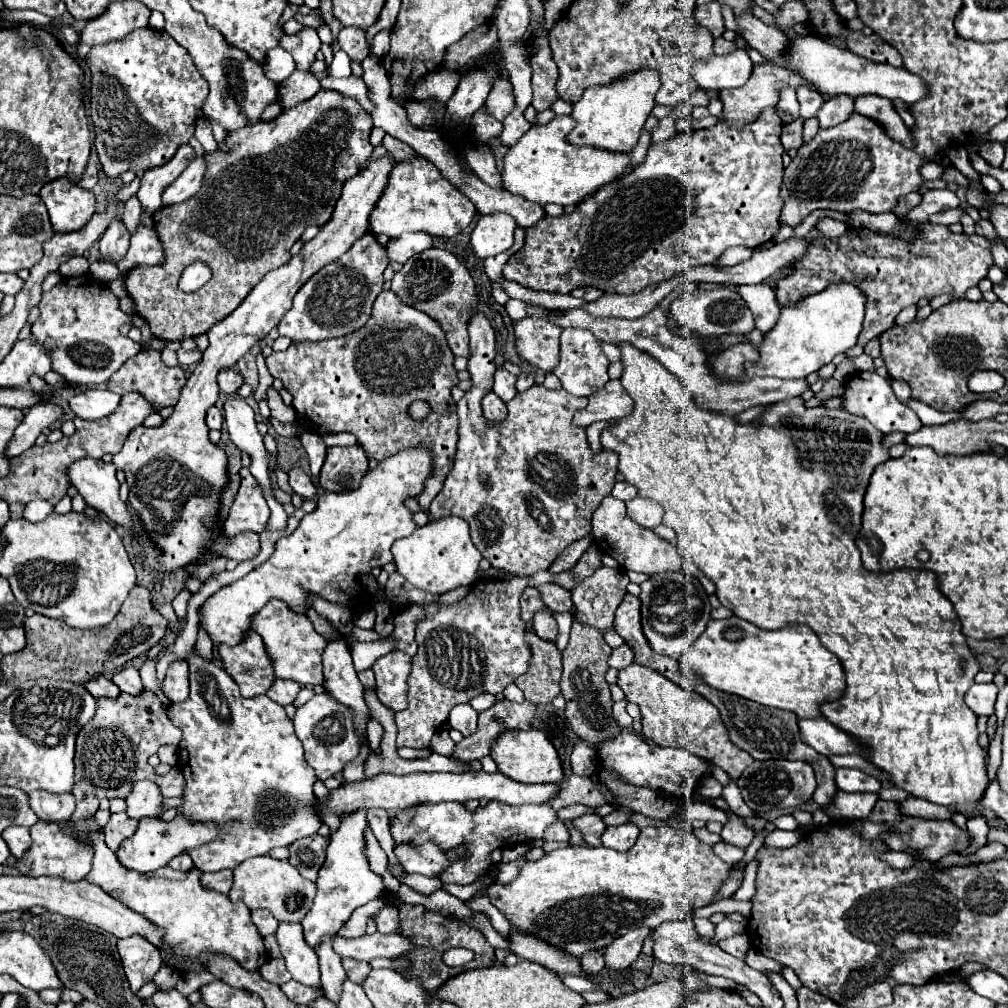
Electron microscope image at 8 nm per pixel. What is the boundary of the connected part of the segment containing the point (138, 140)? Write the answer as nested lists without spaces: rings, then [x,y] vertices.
[[[144,27],[124,39],[96,45],[88,53],[88,67],[92,73],[94,147],[108,177],[118,177],[130,169],[160,167],[194,135],[196,109],[202,107],[208,85],[192,67],[184,47],[164,31]]]

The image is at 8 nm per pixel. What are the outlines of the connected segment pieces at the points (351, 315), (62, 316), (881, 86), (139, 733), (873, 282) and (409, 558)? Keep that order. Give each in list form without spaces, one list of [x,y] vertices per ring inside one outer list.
[[[370,233],[362,235],[362,239],[356,241],[348,253],[322,267],[304,283],[304,287],[300,287],[292,309],[278,323],[280,335],[290,337],[292,341],[320,341],[358,331],[370,319],[372,303],[382,293],[382,273],[386,265],[388,255],[384,247]]]
[[[90,275],[62,277],[42,295],[40,317],[32,325],[32,339],[48,349],[54,373],[78,385],[98,385],[108,383],[112,373],[140,351],[140,343],[134,343],[118,331],[126,321],[130,321],[130,315],[118,307],[118,297],[106,283]]]
[[[808,35],[808,37],[798,37],[792,41],[792,47],[788,49],[784,61],[792,71],[808,79],[816,89],[820,89],[826,95],[850,95],[850,97],[860,97],[860,95],[880,95],[890,101],[902,99],[908,105],[916,103],[918,99],[924,99],[928,95],[928,85],[922,77],[910,73],[904,67],[892,67],[892,65],[882,65],[868,61],[852,51],[838,49],[830,43],[824,43],[822,39]]]
[[[142,689],[138,695],[120,693],[116,699],[96,699],[96,715],[76,735],[76,781],[72,795],[76,797],[76,811],[72,819],[84,819],[98,811],[102,799],[124,797],[132,789],[134,781],[156,781],[164,797],[180,797],[184,789],[184,775],[178,769],[166,775],[156,775],[148,765],[148,757],[158,751],[160,745],[180,743],[180,729],[172,725],[162,701],[154,691]]]
[[[922,223],[916,231],[918,231],[916,239],[912,239],[912,241],[904,241],[896,235],[880,235],[880,233],[868,231],[866,227],[860,227],[858,231],[856,231],[856,227],[850,227],[838,239],[828,239],[828,237],[816,239],[808,247],[804,257],[800,257],[792,265],[792,273],[778,281],[778,287],[776,287],[778,303],[780,305],[796,303],[802,297],[824,291],[832,283],[852,283],[866,297],[866,317],[864,317],[862,333],[858,335],[858,345],[866,345],[870,339],[880,337],[884,331],[888,331],[894,325],[896,315],[904,307],[916,305],[924,295],[926,297],[936,297],[940,293],[952,293],[954,299],[964,297],[966,289],[978,285],[978,281],[986,277],[988,267],[994,263],[988,241],[980,235],[964,235],[964,233],[956,235],[956,233],[950,233],[948,227],[932,225],[932,223]]]
[[[444,517],[418,527],[410,537],[396,539],[392,545],[394,563],[400,575],[412,585],[430,591],[432,595],[442,595],[460,585],[472,585],[476,581],[478,563],[482,559],[480,551],[470,541],[468,523],[460,517]]]

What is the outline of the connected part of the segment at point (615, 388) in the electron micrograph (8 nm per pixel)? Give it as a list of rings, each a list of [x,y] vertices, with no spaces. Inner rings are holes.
[[[610,379],[604,389],[596,391],[596,395],[590,397],[590,403],[584,411],[578,411],[574,415],[574,423],[578,427],[588,427],[596,421],[610,421],[610,419],[622,419],[632,411],[632,399],[626,391],[622,391],[622,385],[618,379]]]

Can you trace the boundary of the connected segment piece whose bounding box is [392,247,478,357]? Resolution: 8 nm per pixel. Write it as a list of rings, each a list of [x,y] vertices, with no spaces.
[[[432,247],[408,259],[408,263],[404,263],[404,267],[394,273],[392,291],[406,305],[428,313],[432,319],[440,323],[448,337],[448,345],[456,357],[470,357],[466,325],[472,311],[478,311],[478,299],[468,269],[452,253],[448,253],[446,249]]]

